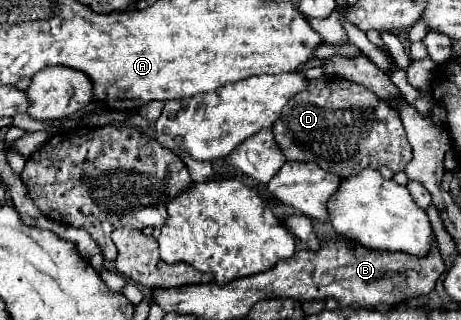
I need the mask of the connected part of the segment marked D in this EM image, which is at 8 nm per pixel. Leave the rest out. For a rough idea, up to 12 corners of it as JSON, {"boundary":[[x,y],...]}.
{"boundary":[[336,76],[294,94],[286,160],[340,178],[412,154],[398,110]]}

